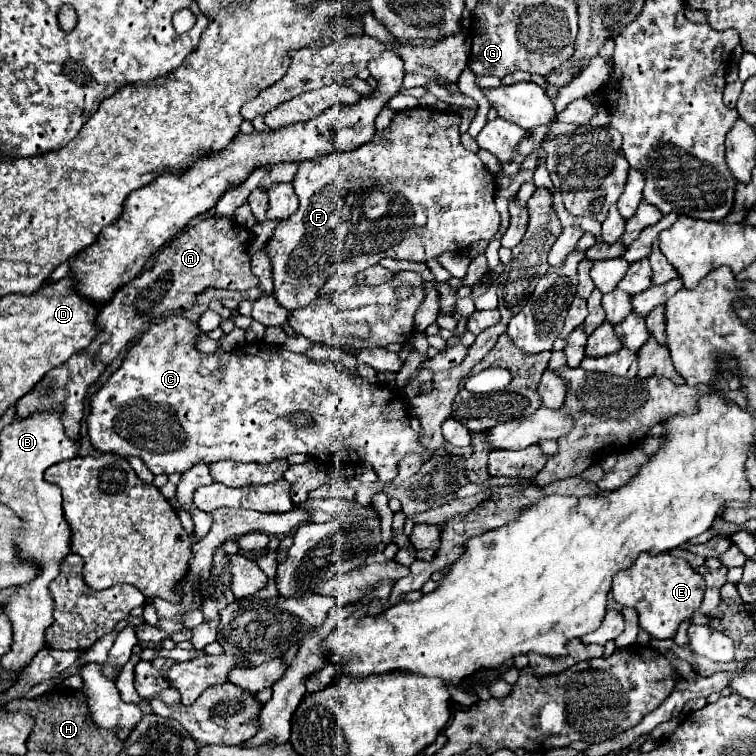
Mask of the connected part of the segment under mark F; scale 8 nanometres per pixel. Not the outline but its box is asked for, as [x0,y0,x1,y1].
[268,108,500,310]

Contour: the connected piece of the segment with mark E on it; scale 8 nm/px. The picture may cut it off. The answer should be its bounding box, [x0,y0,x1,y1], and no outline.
[612,554,706,638]

